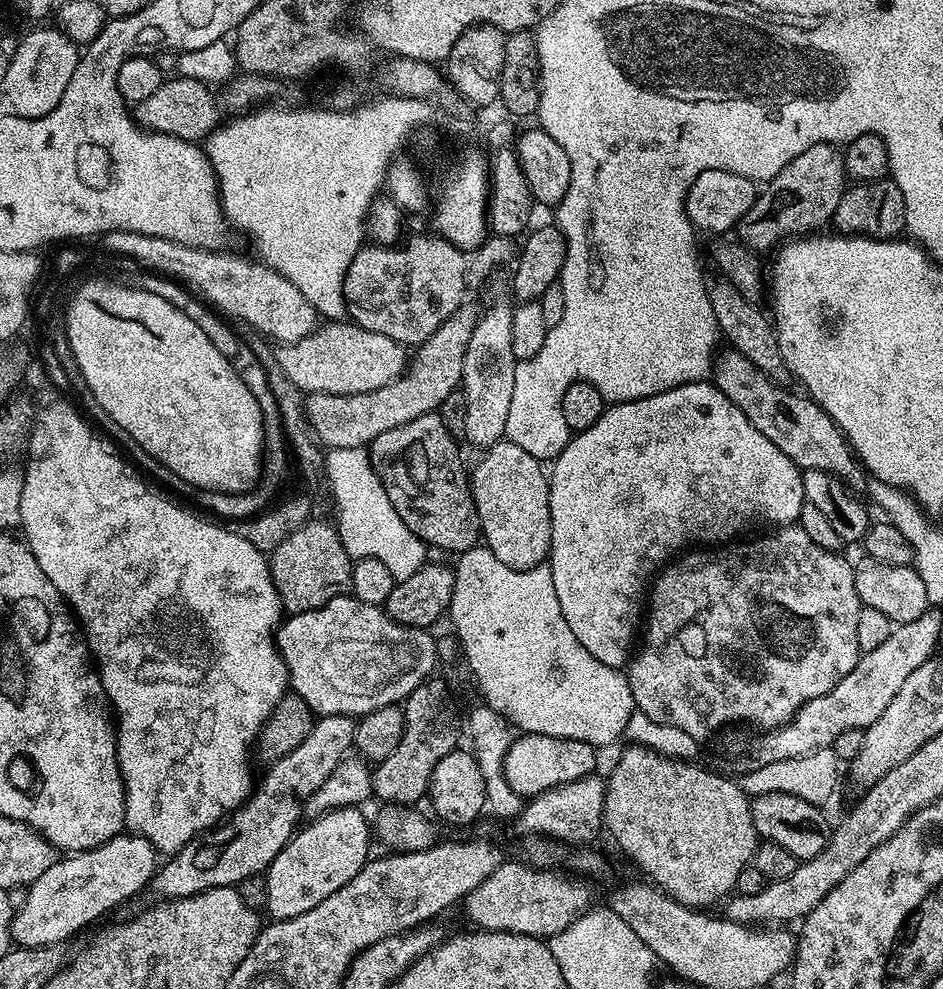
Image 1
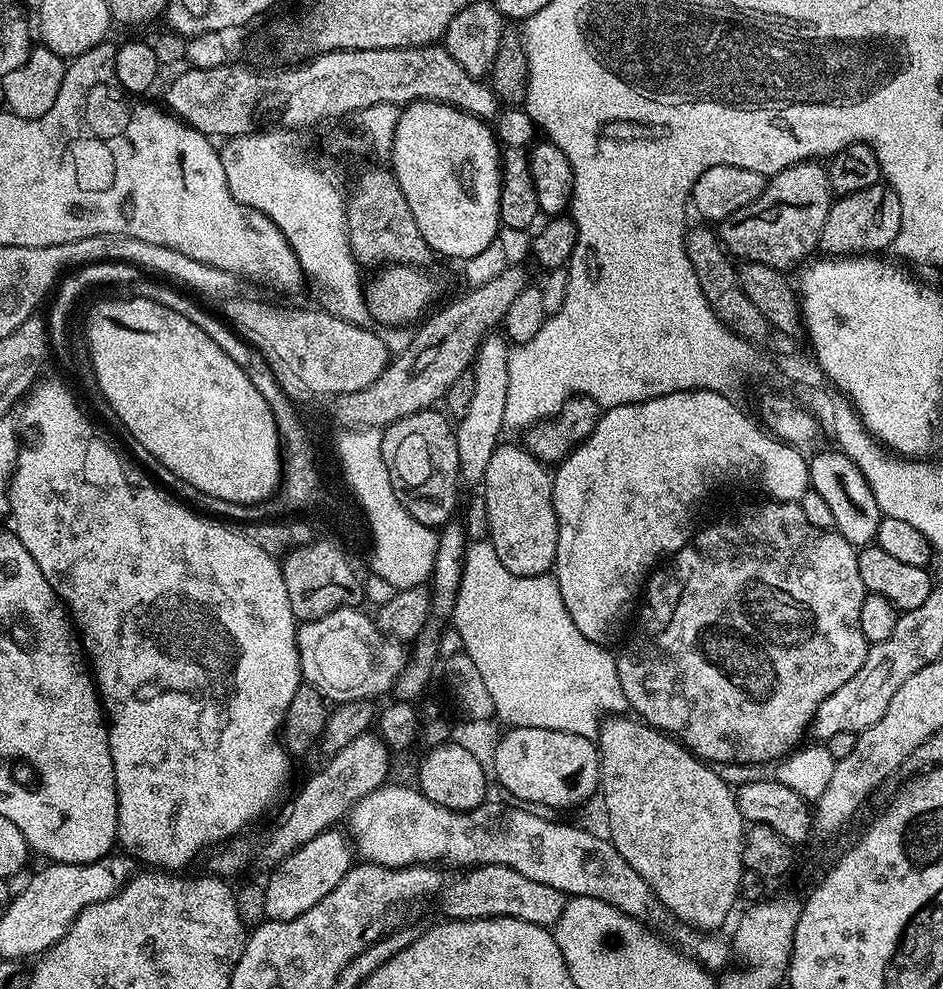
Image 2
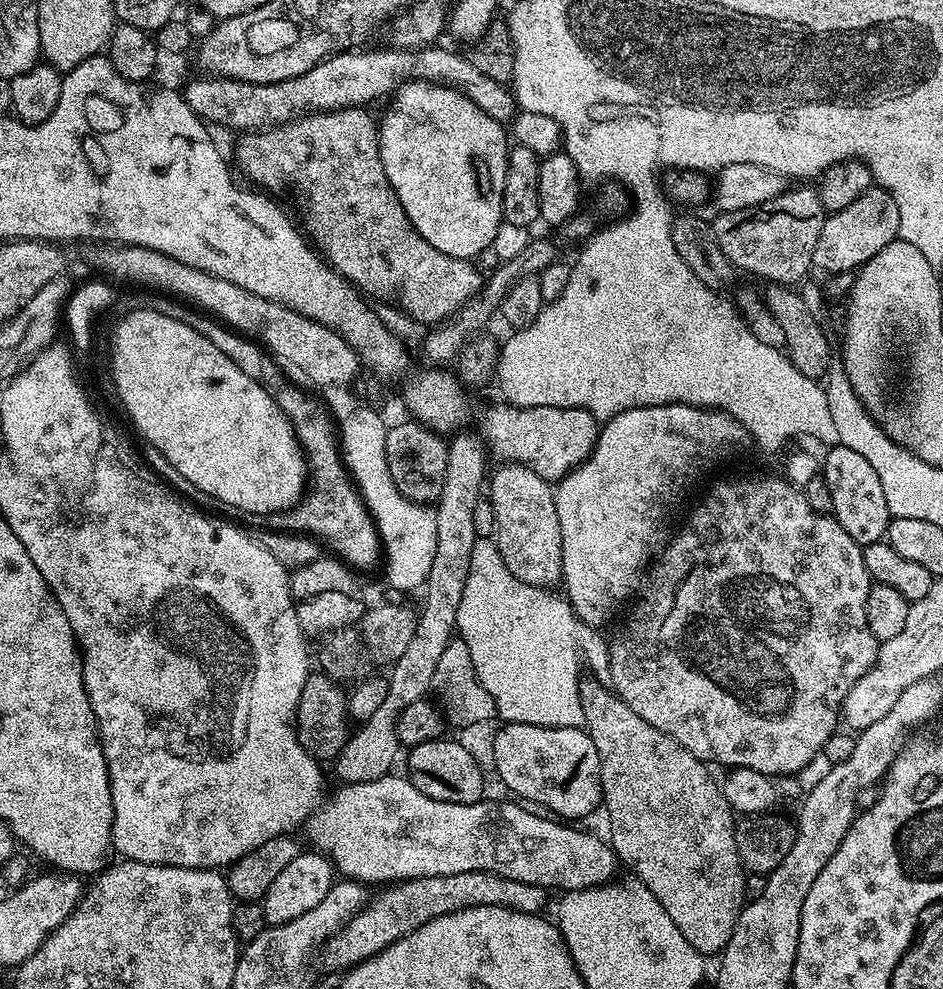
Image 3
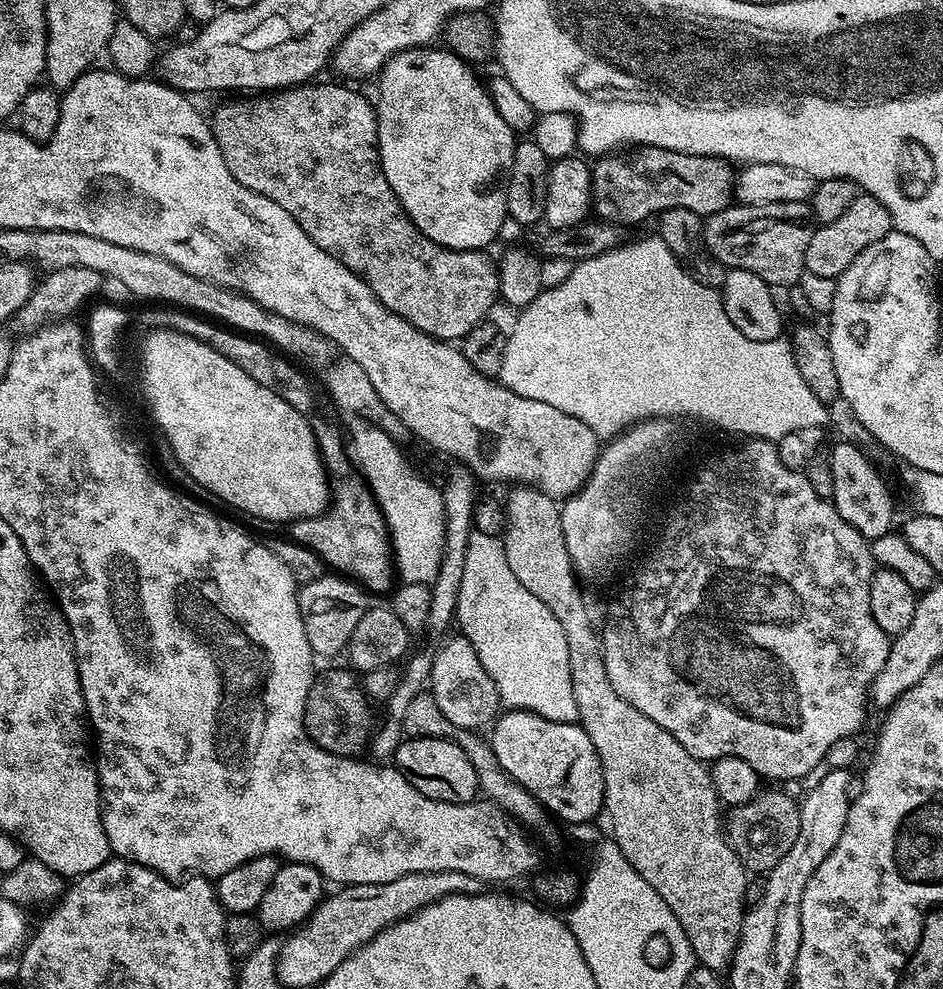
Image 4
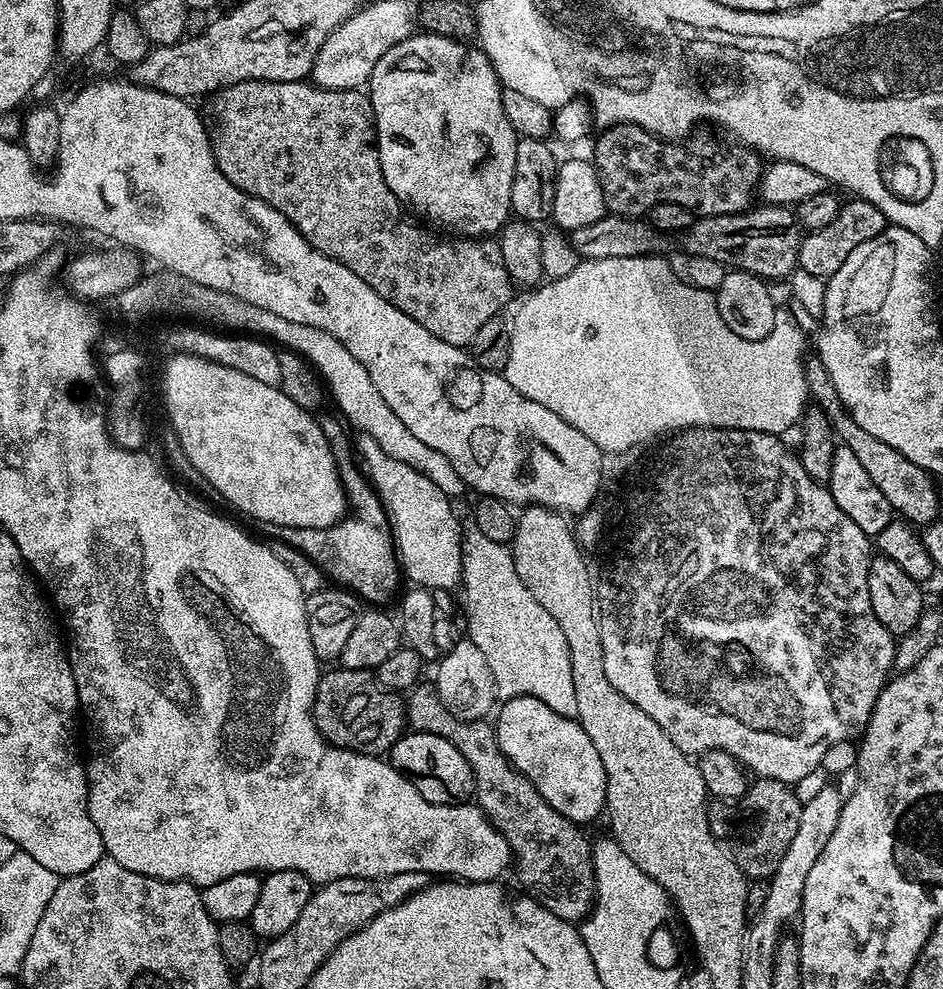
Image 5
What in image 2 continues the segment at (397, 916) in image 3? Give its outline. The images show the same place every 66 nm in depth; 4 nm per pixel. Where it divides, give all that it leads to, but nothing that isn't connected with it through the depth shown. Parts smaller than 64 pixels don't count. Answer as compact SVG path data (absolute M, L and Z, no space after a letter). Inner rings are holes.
M482 864L471 869L469 876L456 880L453 884L445 883L439 893L441 917L449 920L481 920L491 916L505 916L506 918L518 918L522 922L534 922L538 926L548 928L558 922L562 914L566 897L563 892L554 890L554 886L546 886L542 882L533 882L523 874L518 874L510 866L501 864Z

